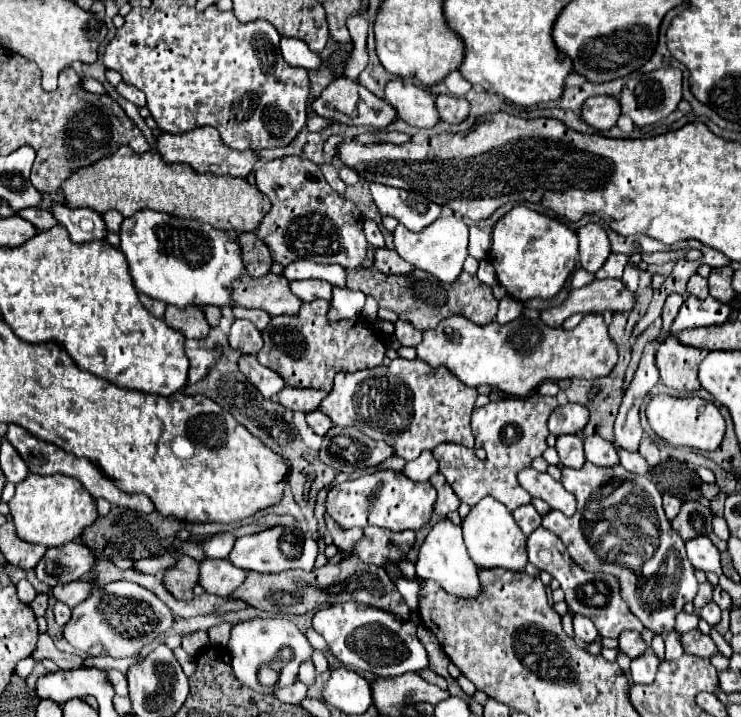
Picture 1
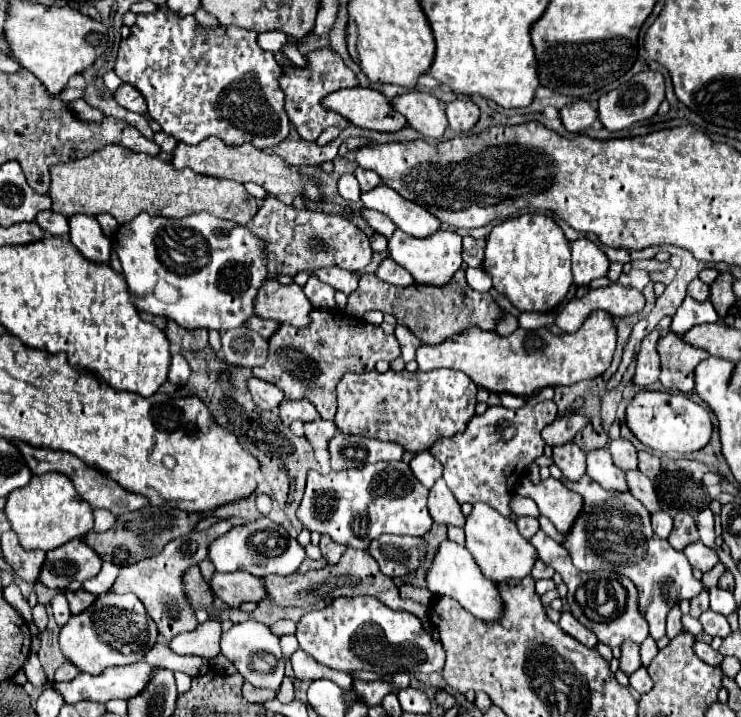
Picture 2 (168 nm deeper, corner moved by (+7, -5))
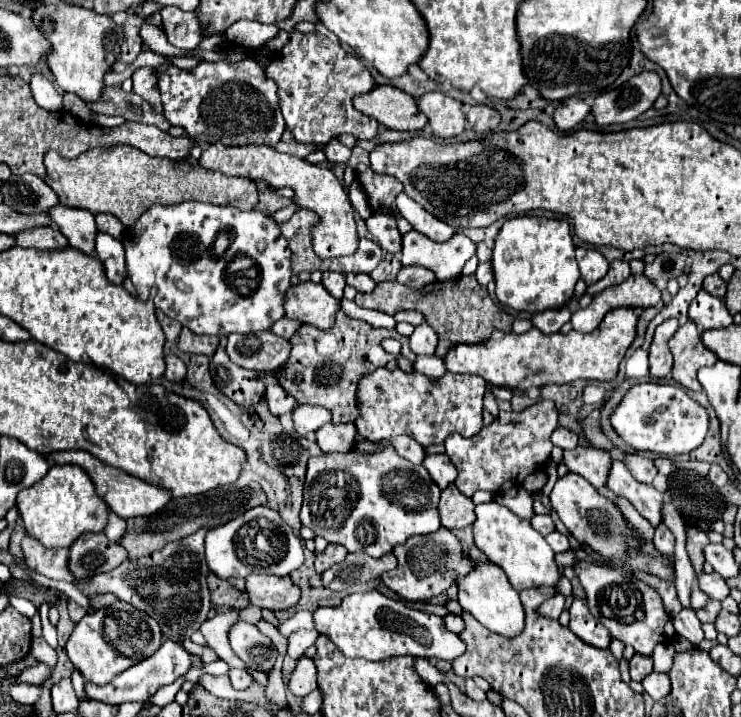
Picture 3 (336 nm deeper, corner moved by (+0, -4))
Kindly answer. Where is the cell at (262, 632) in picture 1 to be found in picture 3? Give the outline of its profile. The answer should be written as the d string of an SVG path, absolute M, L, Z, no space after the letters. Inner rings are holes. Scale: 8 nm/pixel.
M238 622L230 630L230 646L234 654L250 668L270 674L274 670L278 652L272 646L272 640L258 632L254 624Z

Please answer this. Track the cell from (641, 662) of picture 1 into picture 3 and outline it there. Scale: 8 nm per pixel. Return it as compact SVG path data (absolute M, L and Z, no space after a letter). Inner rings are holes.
M650 672L650 674L642 680L642 686L644 686L646 694L650 694L654 700L662 700L662 698L670 692L670 678L668 678L668 674Z

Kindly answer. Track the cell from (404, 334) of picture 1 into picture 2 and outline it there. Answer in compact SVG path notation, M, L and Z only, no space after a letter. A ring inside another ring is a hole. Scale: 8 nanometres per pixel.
M397 325L395 327L395 337L397 337L397 341L399 341L399 345L401 345L401 357L403 357L403 361L405 363L409 363L409 361L413 361L415 359L415 351L423 345L421 343L421 339L417 337L417 335L413 335L407 327L403 327L403 325Z

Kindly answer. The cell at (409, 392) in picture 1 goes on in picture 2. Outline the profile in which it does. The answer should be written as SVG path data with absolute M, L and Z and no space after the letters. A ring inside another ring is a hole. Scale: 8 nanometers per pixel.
M433 369L433 371L369 371L369 373L345 373L343 379L337 385L337 415L335 415L335 425L341 433L345 435L363 435L371 439L381 439L381 441L391 441L399 443L405 447L405 451L419 453L427 451L439 437L453 437L455 433L463 433L467 427L467 421L475 415L475 405L477 405L477 385L459 371L453 369Z

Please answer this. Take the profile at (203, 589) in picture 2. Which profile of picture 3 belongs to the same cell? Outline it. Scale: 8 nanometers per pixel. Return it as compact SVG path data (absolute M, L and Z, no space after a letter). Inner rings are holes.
M214 572L208 574L208 590L210 590L210 600L214 606L232 606L242 610L250 604L246 600L246 592L240 592L234 586L230 586L226 580L220 580Z

